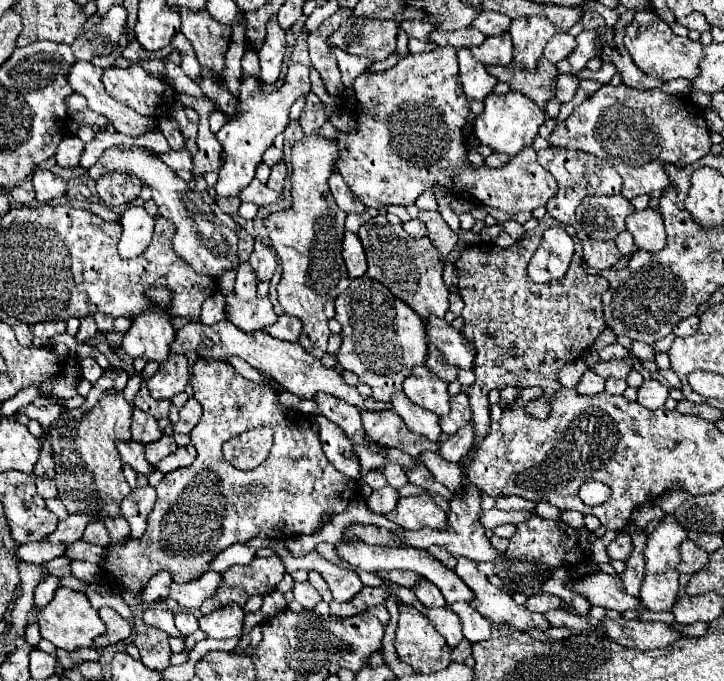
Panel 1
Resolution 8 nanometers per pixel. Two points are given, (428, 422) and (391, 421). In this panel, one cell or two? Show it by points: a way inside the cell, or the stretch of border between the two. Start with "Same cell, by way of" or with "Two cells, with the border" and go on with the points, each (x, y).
Two cells, with the border (390, 407), (402, 417), (410, 431), (426, 437), (431, 442), (438, 443)

